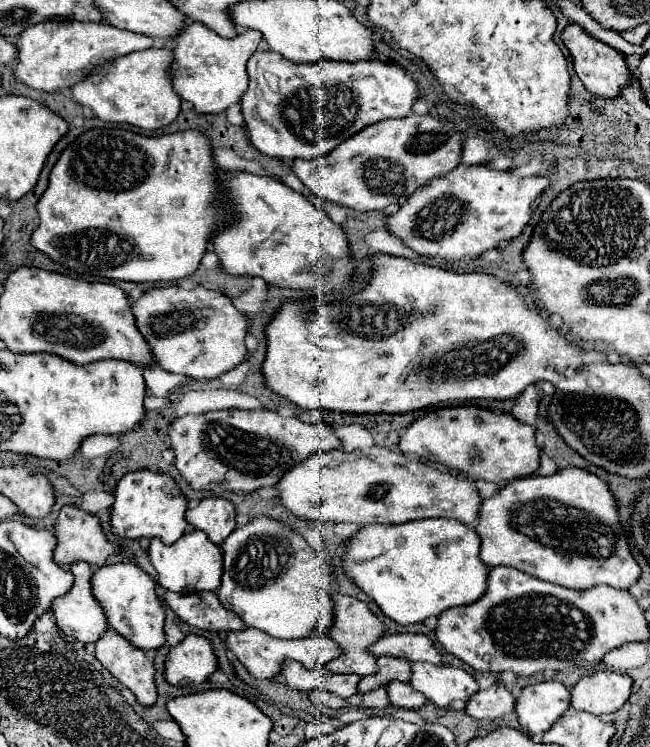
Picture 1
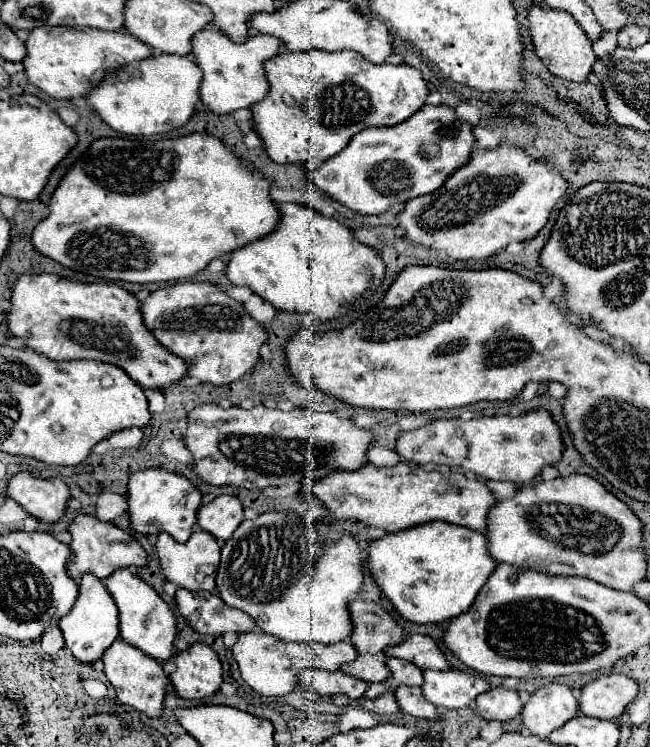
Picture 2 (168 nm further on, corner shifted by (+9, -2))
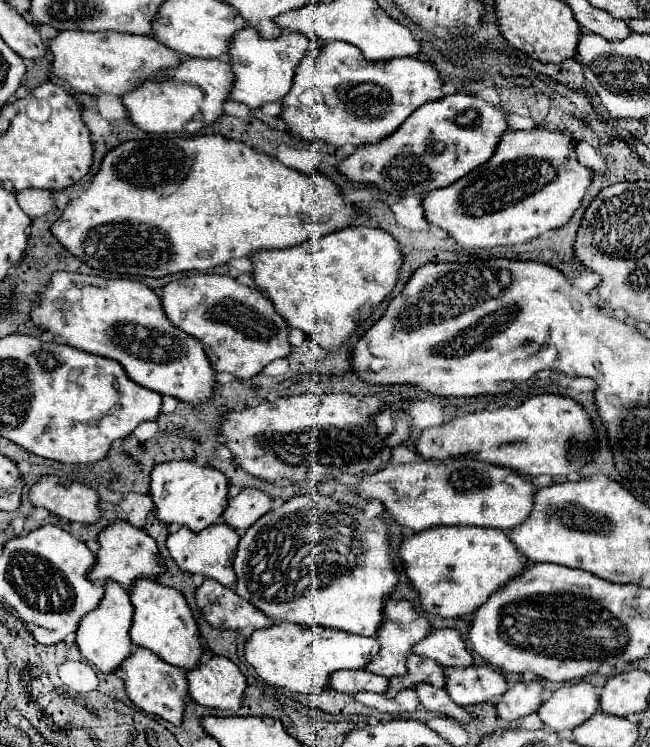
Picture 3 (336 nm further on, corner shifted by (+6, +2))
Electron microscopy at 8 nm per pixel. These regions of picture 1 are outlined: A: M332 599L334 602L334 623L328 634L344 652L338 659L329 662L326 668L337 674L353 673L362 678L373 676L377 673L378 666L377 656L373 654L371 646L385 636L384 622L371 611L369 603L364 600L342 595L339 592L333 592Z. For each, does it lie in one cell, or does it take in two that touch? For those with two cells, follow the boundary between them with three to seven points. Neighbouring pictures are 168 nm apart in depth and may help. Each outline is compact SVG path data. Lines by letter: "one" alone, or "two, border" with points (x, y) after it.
A: one

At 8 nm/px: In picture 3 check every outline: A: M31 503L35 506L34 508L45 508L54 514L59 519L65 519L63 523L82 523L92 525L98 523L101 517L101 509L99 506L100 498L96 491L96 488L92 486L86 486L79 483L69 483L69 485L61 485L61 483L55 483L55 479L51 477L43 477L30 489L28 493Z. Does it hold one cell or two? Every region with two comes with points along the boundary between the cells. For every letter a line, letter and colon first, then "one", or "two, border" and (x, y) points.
A: one

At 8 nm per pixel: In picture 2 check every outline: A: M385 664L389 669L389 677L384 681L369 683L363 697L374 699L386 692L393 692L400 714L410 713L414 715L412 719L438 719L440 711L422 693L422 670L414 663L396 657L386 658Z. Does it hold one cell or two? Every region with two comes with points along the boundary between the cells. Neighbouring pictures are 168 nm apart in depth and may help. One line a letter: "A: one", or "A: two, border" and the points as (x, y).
A: two, border (420, 686), (401, 685), (393, 692)

